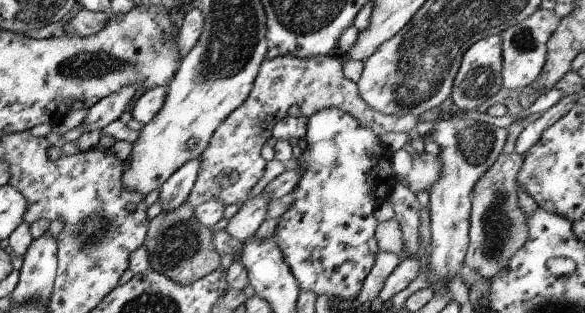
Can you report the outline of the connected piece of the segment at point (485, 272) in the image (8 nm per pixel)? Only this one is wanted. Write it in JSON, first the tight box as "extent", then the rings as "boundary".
{"extent":[464,154,526,278],"boundary":[[[502,154],[484,172],[471,191],[471,208],[468,218],[468,248],[464,256],[466,269],[478,270],[481,278],[492,278],[502,270],[512,252],[520,249],[526,239],[526,216],[518,208],[516,174],[522,168],[523,158],[518,154]]]}

